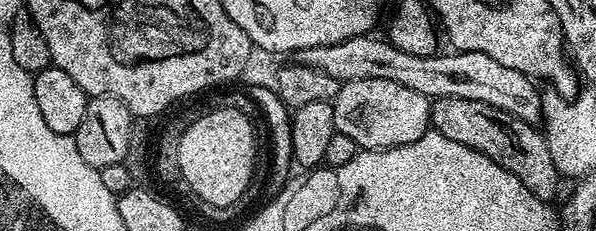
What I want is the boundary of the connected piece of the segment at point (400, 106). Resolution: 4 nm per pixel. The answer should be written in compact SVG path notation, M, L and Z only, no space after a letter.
M358 79L341 84L332 102L337 133L350 135L361 149L389 149L422 139L432 123L432 101L390 79Z

